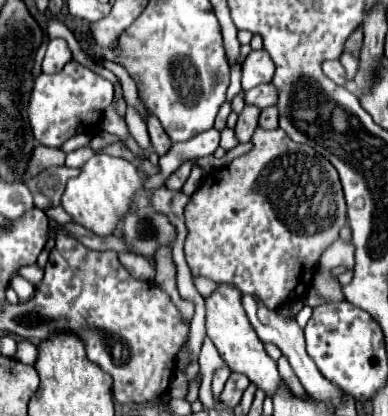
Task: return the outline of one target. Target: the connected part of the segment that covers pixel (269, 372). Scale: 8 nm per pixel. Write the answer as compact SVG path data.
M222 283L204 301L206 301L206 331L208 331L210 339L216 343L216 349L218 349L220 357L228 363L228 367L232 371L248 375L248 379L252 383L256 383L266 395L272 397L278 383L280 383L276 361L272 361L266 355L262 341L254 333L244 309L242 309L240 291L236 291L236 287L228 287L228 283Z

